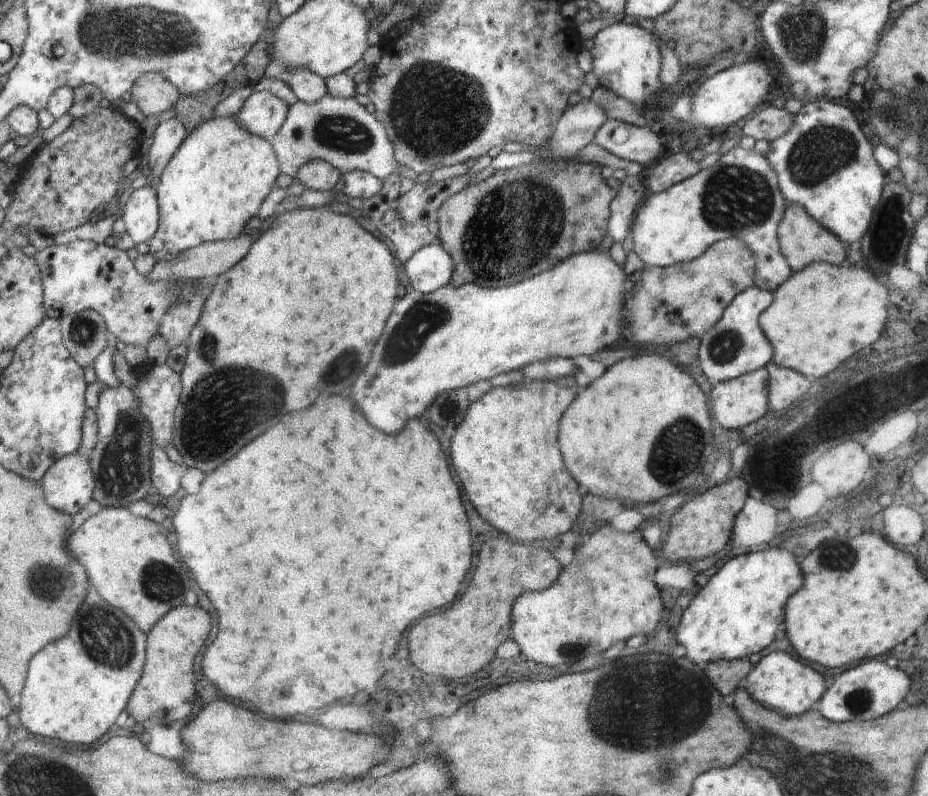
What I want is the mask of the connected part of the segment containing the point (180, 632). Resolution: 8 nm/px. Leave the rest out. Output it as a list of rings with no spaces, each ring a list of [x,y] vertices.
[[[178,606],[176,610],[172,610],[172,614],[168,614],[168,618],[164,618],[164,622],[160,622],[160,626],[156,626],[156,630],[148,632],[148,656],[147,664],[148,674],[144,670],[144,682],[138,681],[132,692],[132,702],[128,702],[128,712],[132,715],[138,726],[145,720],[152,720],[155,724],[164,724],[168,726],[176,720],[184,720],[188,718],[194,704],[194,658],[196,654],[202,650],[204,640],[208,638],[212,628],[210,616],[206,610],[198,608],[198,606]]]

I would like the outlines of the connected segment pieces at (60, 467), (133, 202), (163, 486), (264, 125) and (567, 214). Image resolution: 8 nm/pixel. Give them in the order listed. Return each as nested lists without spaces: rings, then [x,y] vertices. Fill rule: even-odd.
[[[80,451],[59,458],[42,478],[45,498],[56,510],[78,514],[92,500],[98,481],[89,455]]]
[[[145,185],[134,190],[124,206],[122,218],[130,238],[136,245],[154,237],[161,221],[156,188]]]
[[[162,448],[152,449],[152,484],[157,488],[160,496],[168,497],[176,494],[180,485],[183,466],[170,462]]]
[[[259,91],[247,98],[240,112],[233,117],[252,134],[271,140],[284,124],[289,104],[270,91]]]
[[[574,161],[567,163],[564,168],[551,168],[550,165],[539,165],[538,162],[519,164],[504,172],[496,171],[487,179],[478,178],[476,183],[468,184],[462,190],[447,193],[441,198],[437,213],[438,242],[450,252],[455,263],[454,276],[449,284],[456,288],[467,283],[488,288],[508,286],[550,270],[573,254],[598,249],[607,235],[607,222],[611,213],[609,204],[616,195],[617,190],[602,178],[598,164]],[[580,204],[590,208],[590,222],[586,224],[580,224],[576,220],[576,210]],[[578,228],[588,230],[588,236],[582,240],[590,240],[590,244],[582,246],[580,250],[576,248],[576,240],[580,240],[576,236]]]

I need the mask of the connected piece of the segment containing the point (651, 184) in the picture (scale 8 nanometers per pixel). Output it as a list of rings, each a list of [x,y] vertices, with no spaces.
[[[674,154],[670,158],[659,160],[646,174],[646,190],[648,193],[662,192],[668,187],[694,176],[699,170],[700,162],[694,162],[686,154]]]

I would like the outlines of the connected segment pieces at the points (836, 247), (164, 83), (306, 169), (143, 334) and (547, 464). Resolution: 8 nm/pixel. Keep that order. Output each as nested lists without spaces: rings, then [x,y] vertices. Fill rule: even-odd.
[[[787,202],[786,206],[778,225],[777,241],[780,252],[792,272],[816,261],[824,261],[834,266],[846,263],[844,244],[835,234],[816,222],[802,205]]]
[[[144,73],[134,82],[130,92],[132,102],[136,102],[140,112],[146,116],[144,121],[140,123],[140,126],[143,127],[143,136],[153,138],[155,128],[159,124],[157,117],[165,110],[173,108],[181,95],[179,89],[168,79],[165,79],[163,75],[159,75],[158,73]]]
[[[316,159],[300,165],[294,178],[306,189],[328,192],[338,184],[340,172],[324,159]]]
[[[77,240],[67,245],[52,245],[42,251],[36,251],[33,256],[40,267],[43,279],[43,302],[46,305],[47,315],[58,319],[64,313],[79,313],[86,309],[96,311],[107,326],[110,337],[117,338],[120,345],[144,345],[159,332],[163,314],[171,308],[182,289],[189,289],[190,280],[168,277],[162,281],[152,282],[144,278],[140,270],[134,268],[132,260],[126,252],[114,246],[110,241],[100,243],[94,241]]]
[[[565,376],[562,378],[562,382],[556,381],[537,381],[537,380],[522,380],[517,385],[507,385],[503,387],[491,387],[491,389],[480,397],[480,400],[473,402],[468,407],[468,414],[464,418],[464,422],[456,428],[456,434],[452,438],[452,448],[450,448],[450,454],[452,454],[452,464],[460,476],[460,482],[464,486],[464,492],[468,490],[468,500],[472,500],[472,506],[476,506],[476,510],[480,510],[480,518],[488,518],[488,522],[492,522],[492,526],[496,526],[496,530],[500,530],[502,536],[507,536],[513,541],[523,543],[535,544],[536,542],[544,542],[545,538],[558,538],[560,534],[568,532],[573,527],[574,521],[580,511],[582,510],[582,498],[578,494],[580,486],[572,480],[572,476],[568,474],[566,466],[564,466],[564,460],[562,460],[562,454],[560,454],[560,446],[558,446],[558,420],[560,420],[560,414],[562,410],[576,398],[576,394],[580,392],[580,389],[575,384],[574,376]],[[524,432],[538,432],[534,436],[534,440],[538,444],[542,444],[540,448],[520,448],[522,442],[524,442]]]

